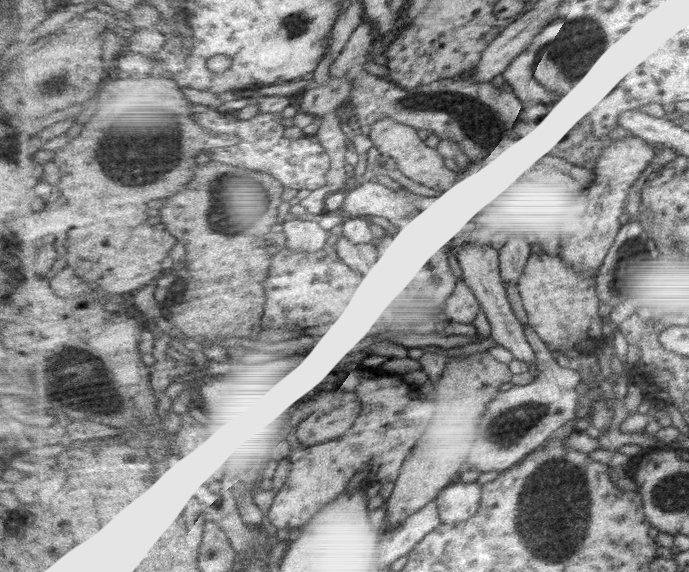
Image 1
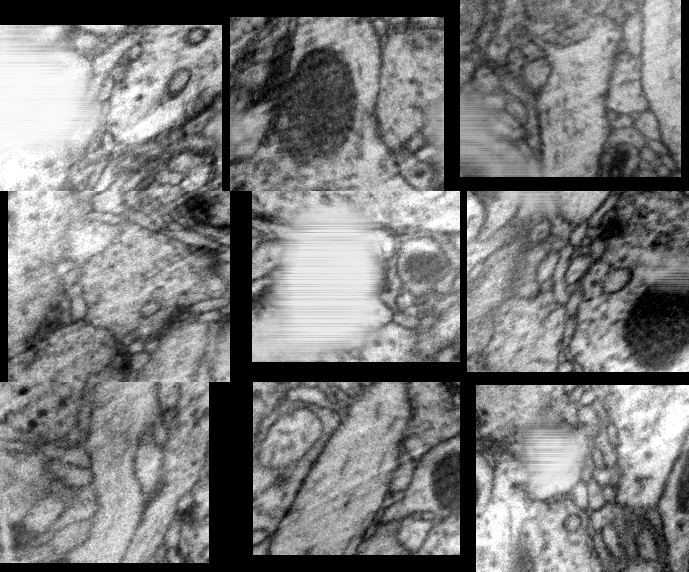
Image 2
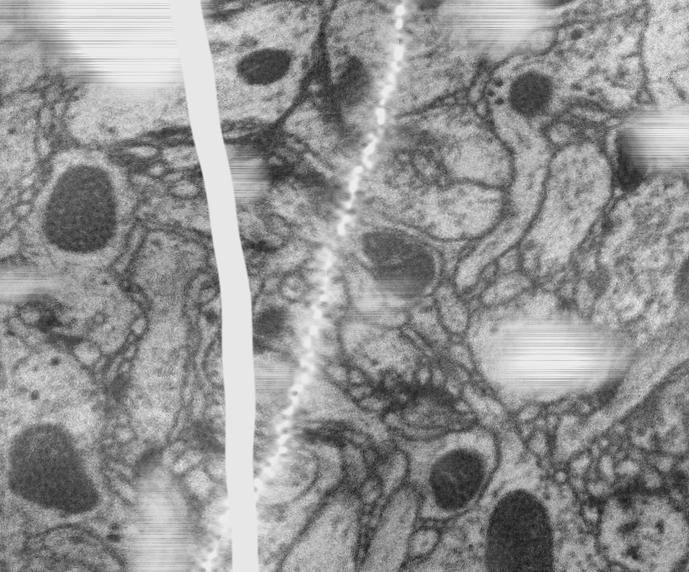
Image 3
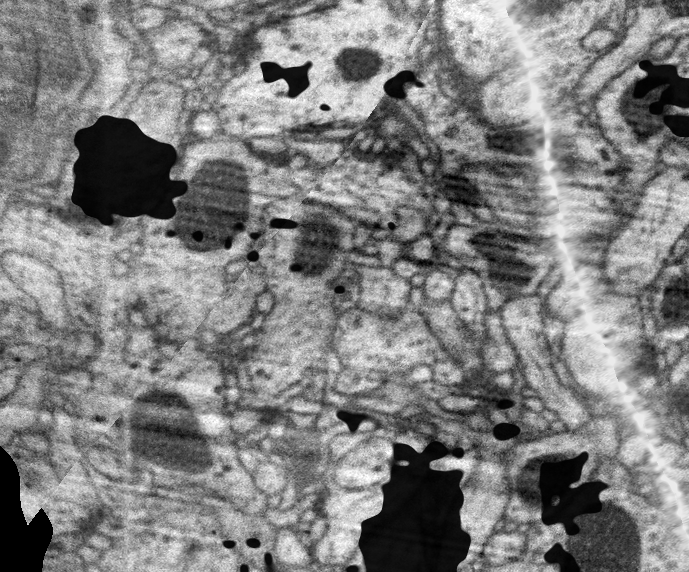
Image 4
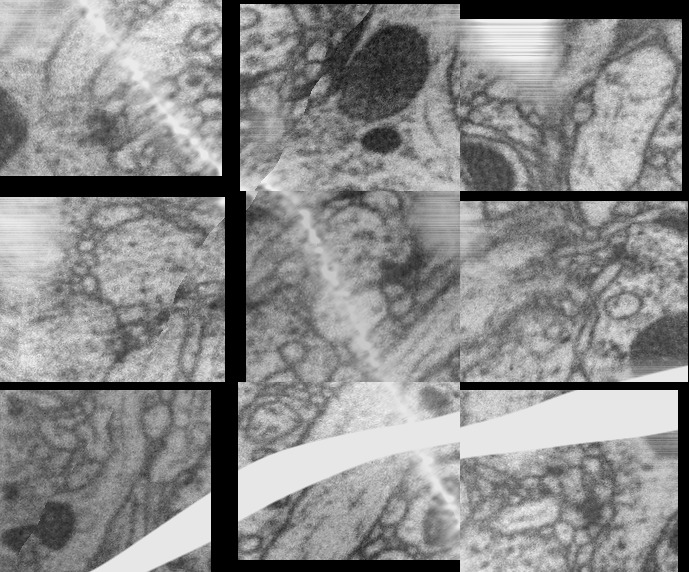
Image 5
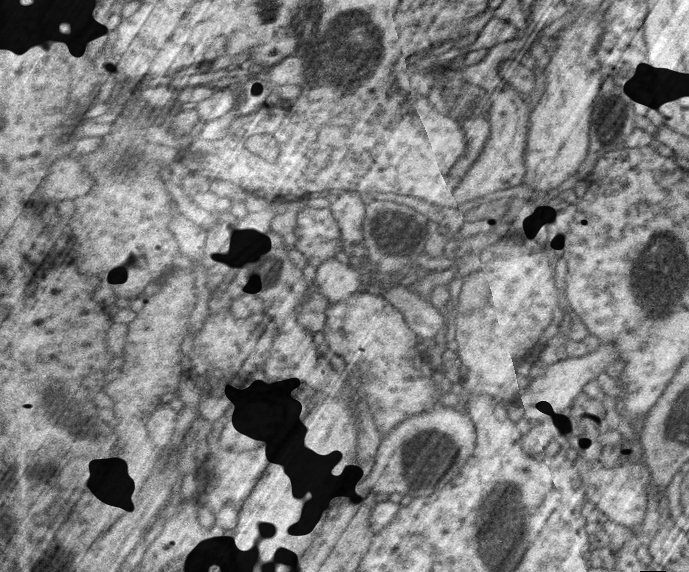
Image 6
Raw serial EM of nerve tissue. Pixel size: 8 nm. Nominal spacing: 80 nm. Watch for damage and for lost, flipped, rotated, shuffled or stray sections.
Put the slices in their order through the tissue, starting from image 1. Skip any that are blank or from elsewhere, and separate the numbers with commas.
1, 4, 3, 6, 2, 5

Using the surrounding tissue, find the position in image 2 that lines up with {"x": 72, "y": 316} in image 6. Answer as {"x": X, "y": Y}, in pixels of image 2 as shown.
{"x": 75, "y": 379}

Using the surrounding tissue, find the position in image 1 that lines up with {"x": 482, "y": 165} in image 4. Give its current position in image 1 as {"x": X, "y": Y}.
{"x": 392, "y": 127}

